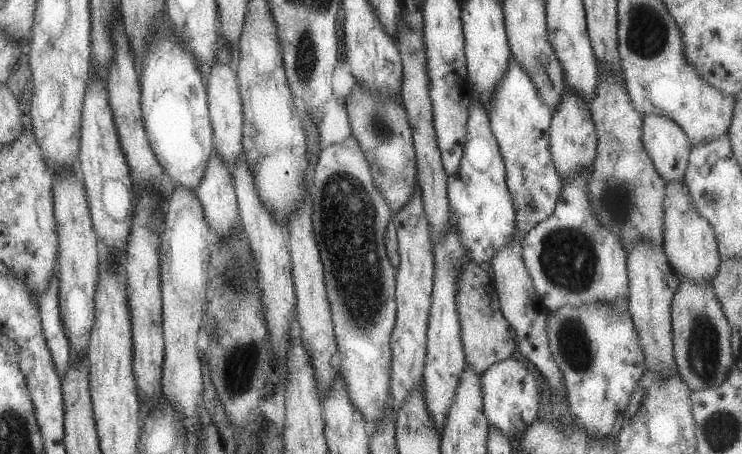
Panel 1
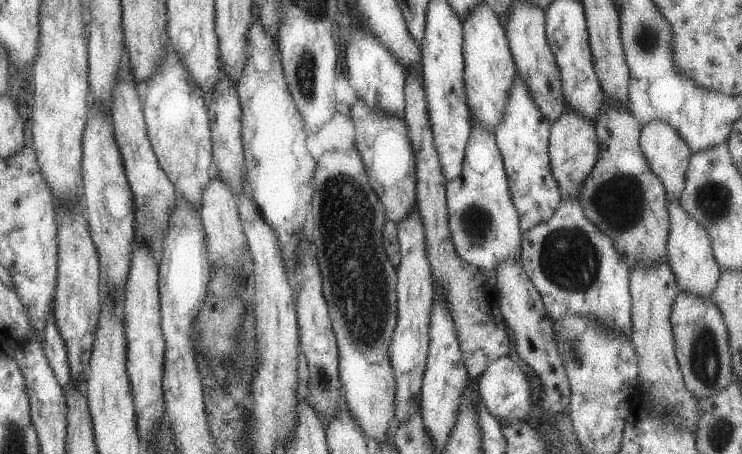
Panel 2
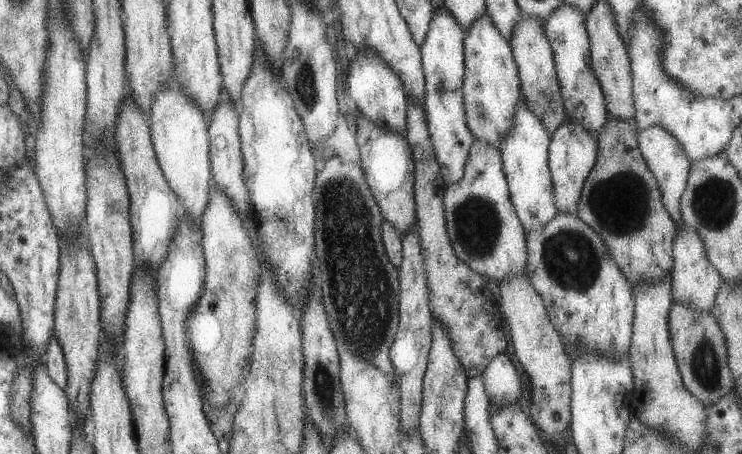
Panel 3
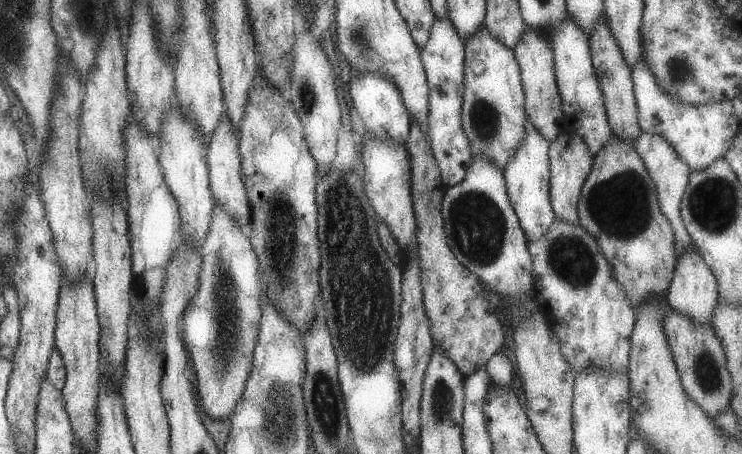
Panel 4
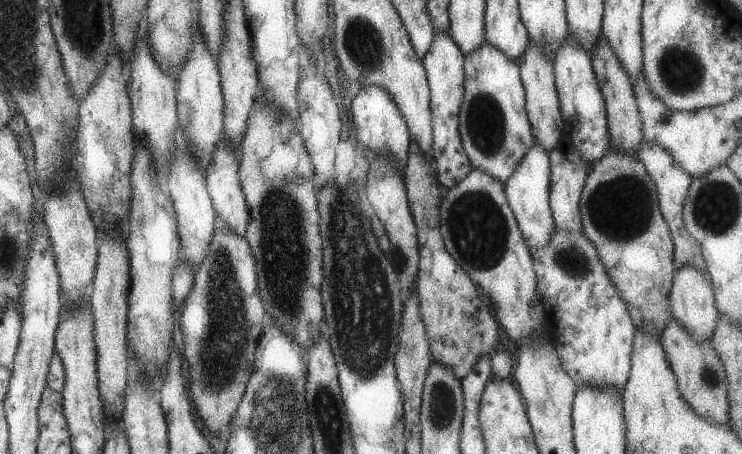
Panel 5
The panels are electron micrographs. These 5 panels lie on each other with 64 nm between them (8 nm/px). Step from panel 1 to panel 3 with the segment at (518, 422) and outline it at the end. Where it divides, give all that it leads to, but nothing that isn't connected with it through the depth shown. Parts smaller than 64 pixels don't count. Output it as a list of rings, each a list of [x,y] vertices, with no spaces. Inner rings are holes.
[[[497,354],[484,366],[480,376],[488,403],[497,407],[518,405],[523,396],[521,378],[505,354]]]

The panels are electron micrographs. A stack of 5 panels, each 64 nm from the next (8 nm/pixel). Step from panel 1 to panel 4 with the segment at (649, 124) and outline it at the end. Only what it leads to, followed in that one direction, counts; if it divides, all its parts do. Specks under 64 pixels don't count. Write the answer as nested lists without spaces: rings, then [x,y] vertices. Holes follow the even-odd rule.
[[[642,132],[642,134],[637,139],[633,140],[633,142],[634,150],[643,160],[649,177],[656,185],[655,191],[657,194],[659,209],[665,216],[665,219],[671,224],[671,229],[674,235],[674,251],[675,254],[678,255],[683,249],[691,247],[692,244],[685,226],[683,225],[682,219],[680,218],[680,201],[683,192],[685,191],[691,170],[661,136]]]

